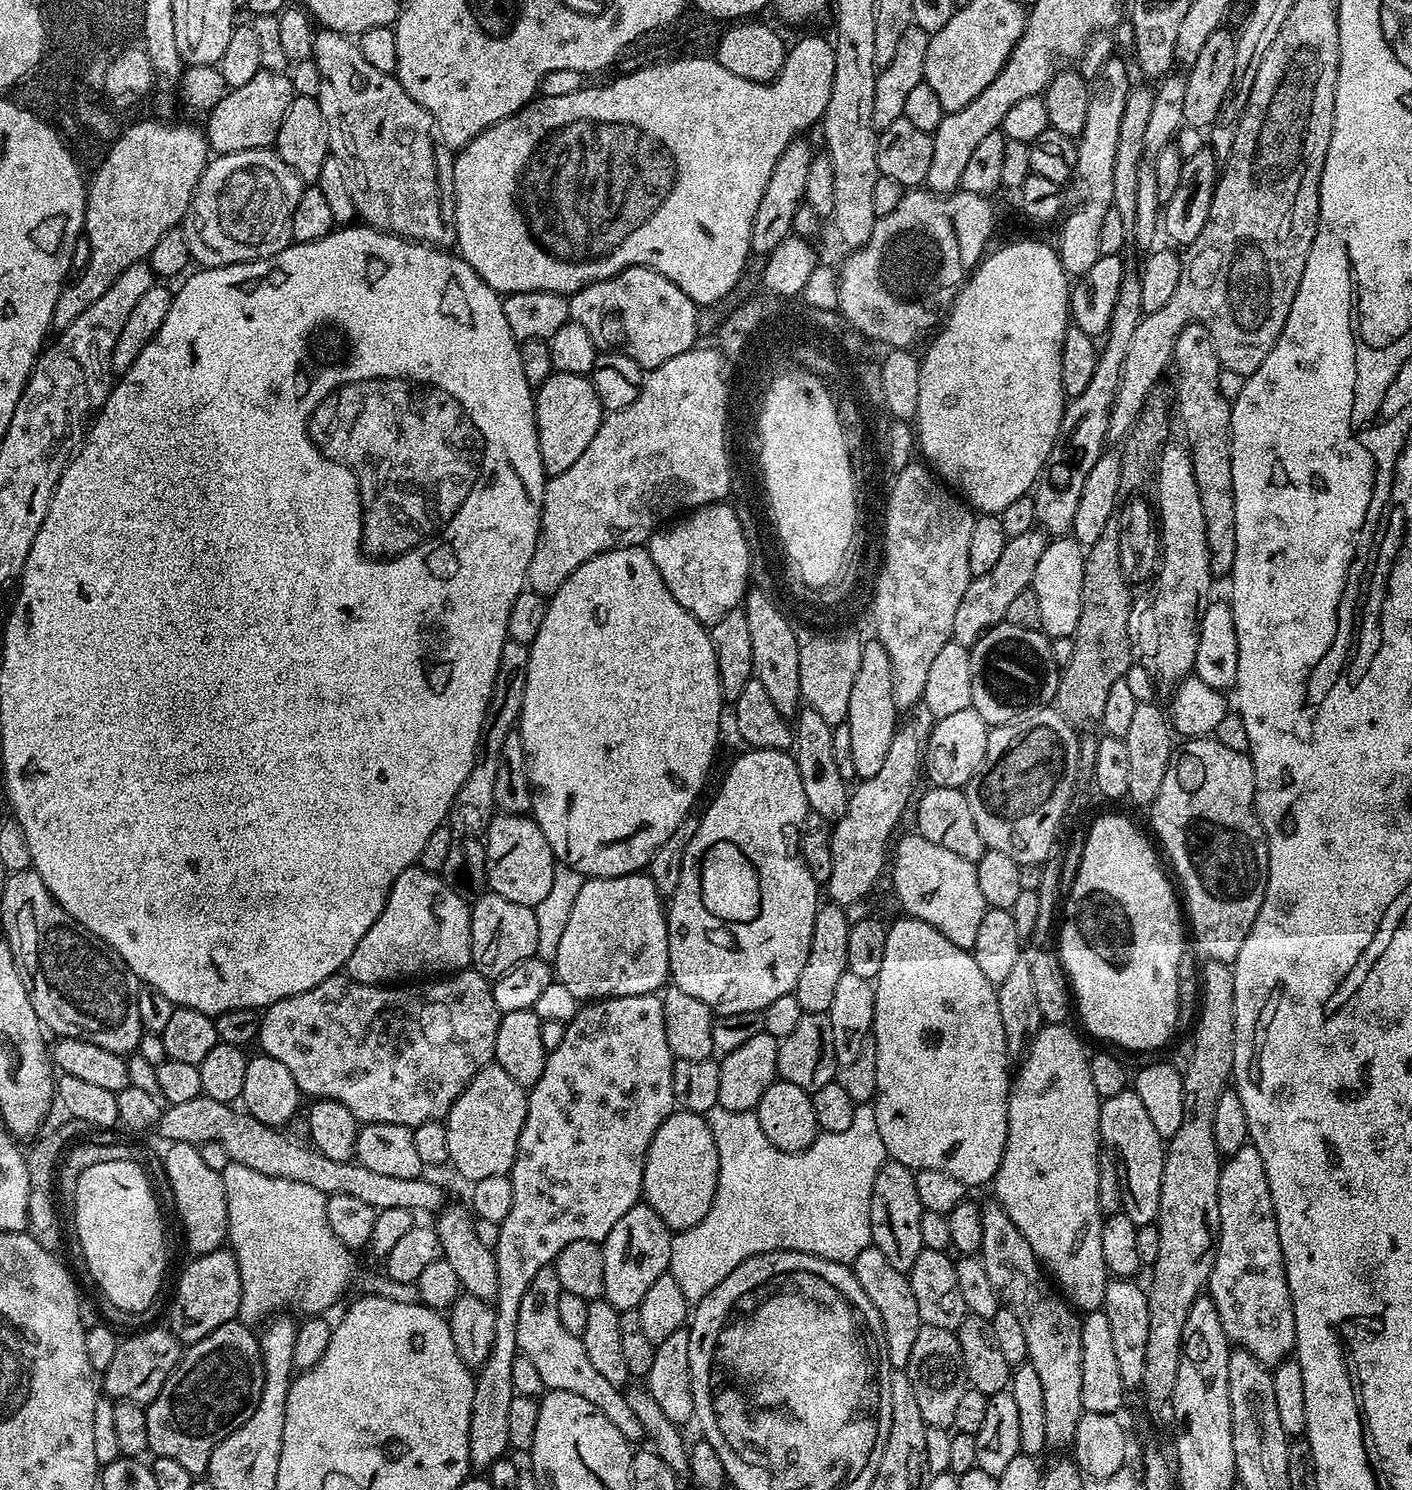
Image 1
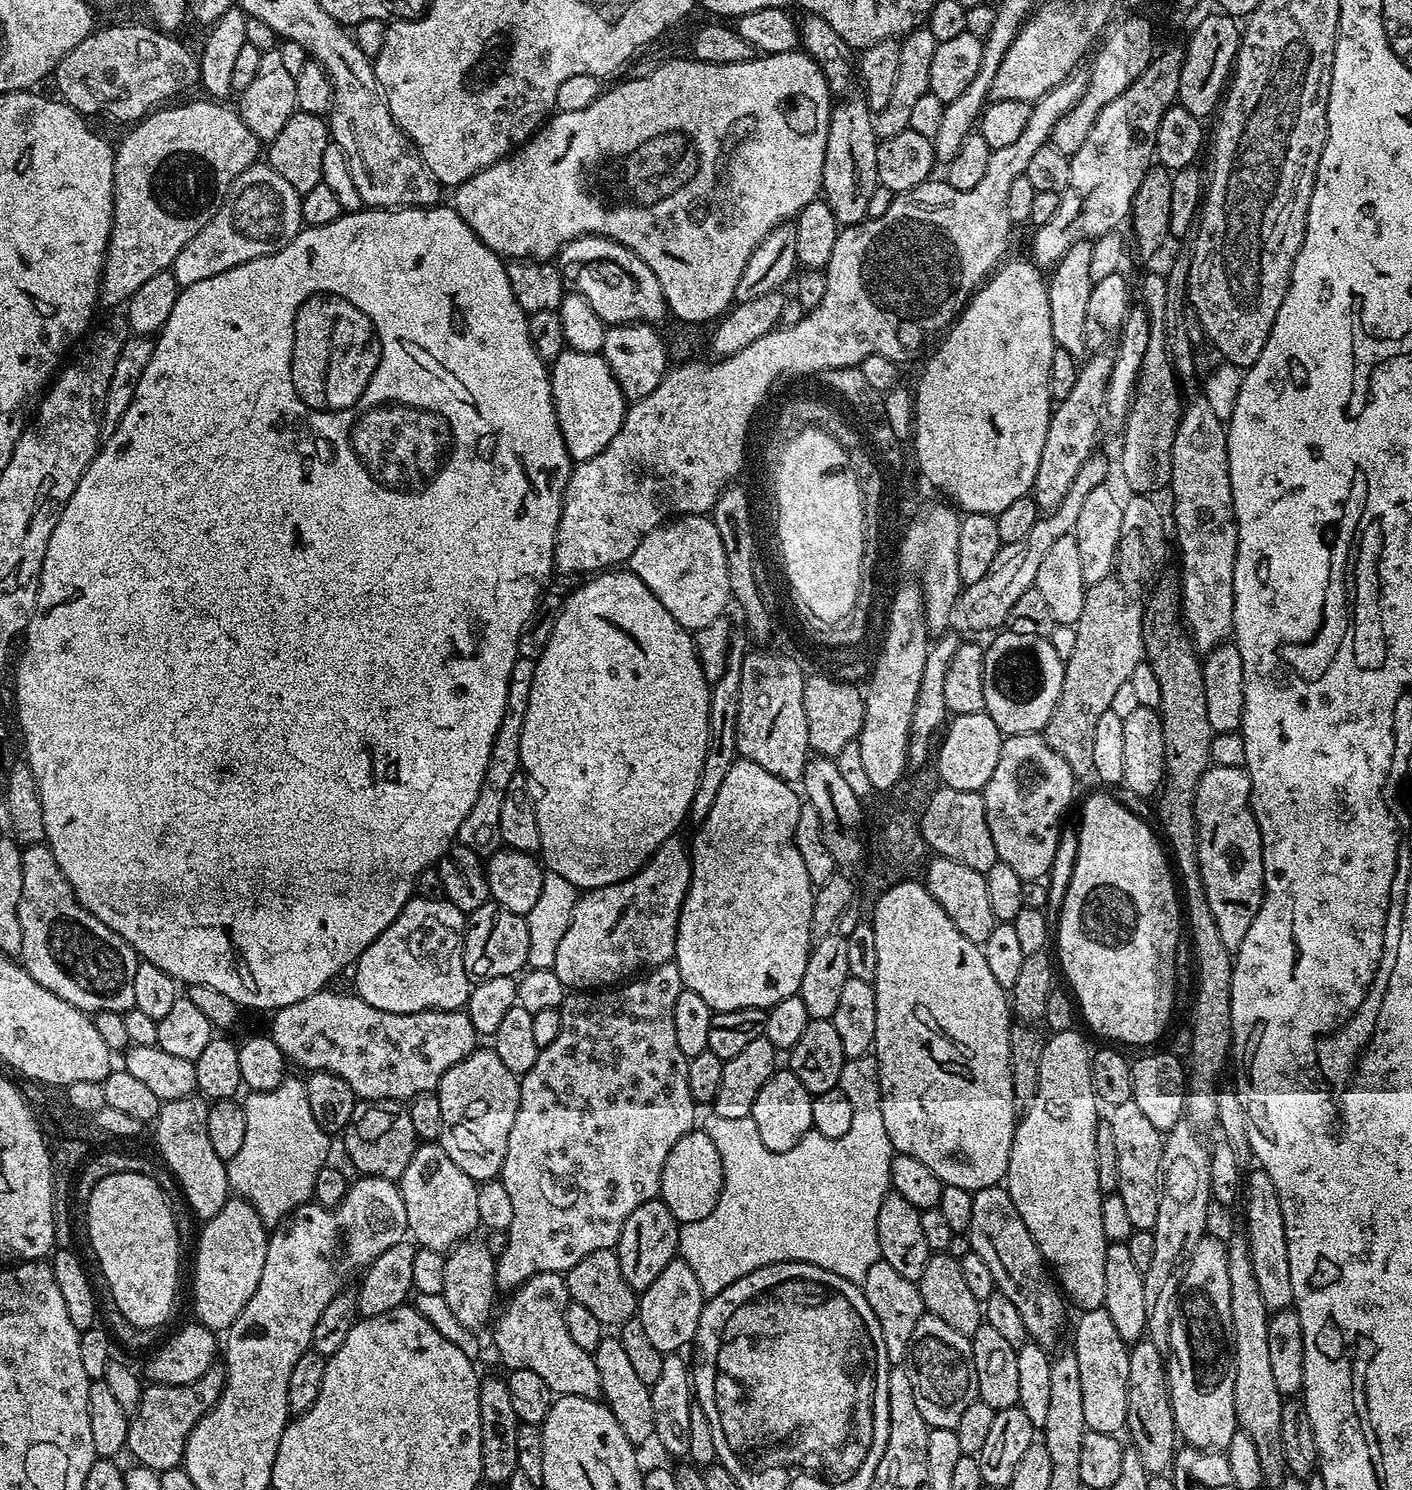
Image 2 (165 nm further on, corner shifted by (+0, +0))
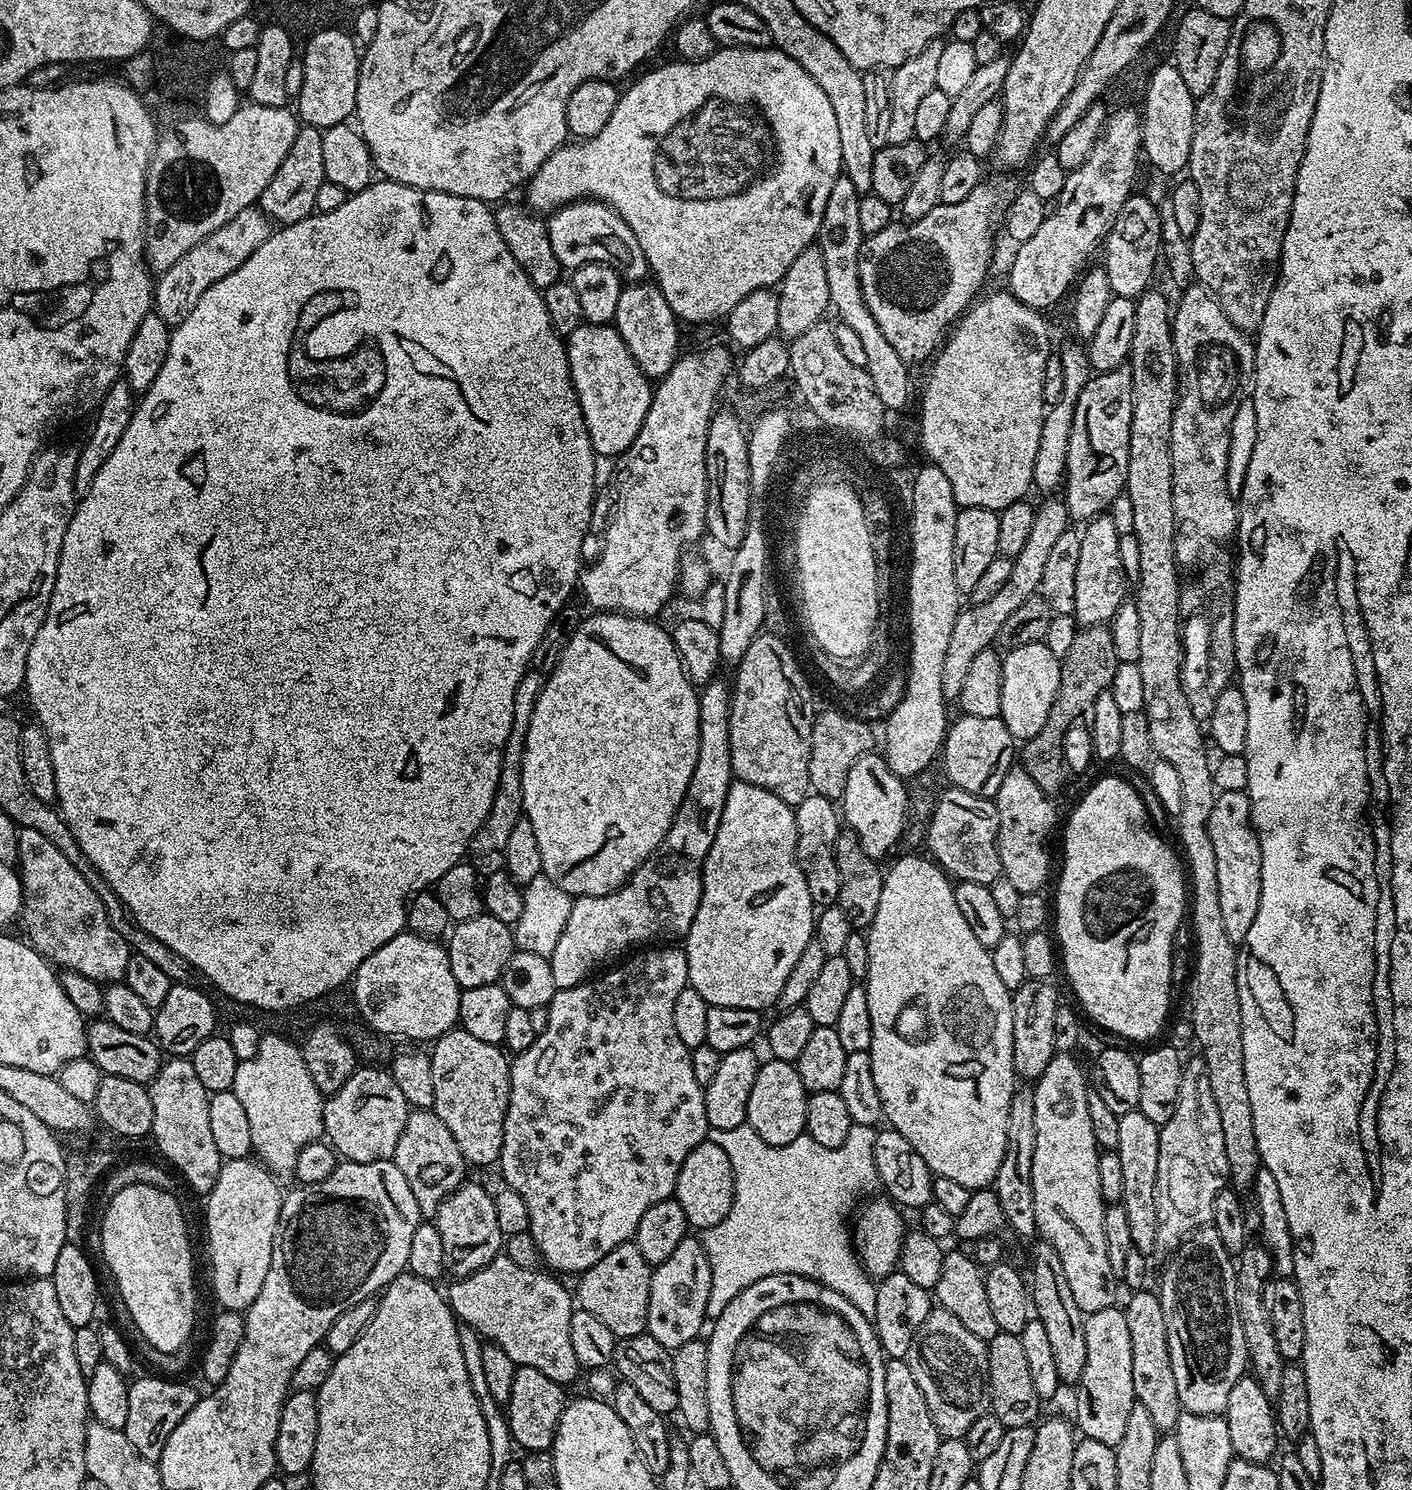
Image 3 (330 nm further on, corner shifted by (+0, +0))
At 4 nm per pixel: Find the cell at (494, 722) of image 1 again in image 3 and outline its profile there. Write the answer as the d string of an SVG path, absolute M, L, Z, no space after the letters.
M531 670L525 672L522 682L518 682L518 690L514 690L514 722L510 730L510 738L504 747L504 757L502 758L502 769L512 768L512 780L502 778L498 782L498 789L495 790L494 802L491 804L490 814L486 822L479 828L478 833L470 840L468 847L468 860L479 877L486 878L496 872L494 864L504 864L504 850L507 839L514 830L515 823L522 818L524 799L522 798L522 782L519 777L522 774L522 758L524 757L524 747L526 746L526 730L530 730L530 714L534 714L534 706L538 702L538 694L542 694L542 686L545 677L540 672Z

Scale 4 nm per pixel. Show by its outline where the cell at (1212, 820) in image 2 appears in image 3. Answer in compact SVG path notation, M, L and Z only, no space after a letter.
M1247 791L1221 792L1214 802L1214 810L1210 810L1210 842L1214 845L1214 858L1218 861L1218 902L1222 909L1223 928L1227 937L1237 946L1243 945L1246 934L1250 934L1250 926L1254 926L1254 918L1258 914L1258 902L1262 902L1262 850L1252 827L1252 803L1248 800Z

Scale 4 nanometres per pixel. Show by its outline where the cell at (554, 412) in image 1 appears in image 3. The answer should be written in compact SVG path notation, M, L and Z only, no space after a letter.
M583 322L566 338L570 378L578 394L578 406L590 434L592 449L597 457L615 458L623 454L638 438L642 422L650 410L653 381L634 362L634 354L626 350L622 334L612 324L590 324Z

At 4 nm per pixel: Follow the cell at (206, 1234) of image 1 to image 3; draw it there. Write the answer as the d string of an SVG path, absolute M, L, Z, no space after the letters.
M168 1058L160 1065L160 1072L147 1085L150 1102L154 1106L154 1122L152 1123L151 1139L156 1139L156 1148L169 1160L167 1163L180 1171L180 1176L196 1192L211 1192L214 1182L220 1177L222 1157L218 1154L218 1146L214 1146L214 1138L210 1131L210 1110L208 1109L209 1092L202 1086L198 1073L194 1071L191 1059Z

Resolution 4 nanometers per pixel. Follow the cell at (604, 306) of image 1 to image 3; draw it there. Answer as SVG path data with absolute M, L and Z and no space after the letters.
M591 198L573 200L571 204L563 204L551 213L546 223L551 249L561 269L571 270L590 262L602 262L616 271L625 282L640 282L649 275L646 254L642 254L642 246L638 246L634 230L622 222L609 204Z

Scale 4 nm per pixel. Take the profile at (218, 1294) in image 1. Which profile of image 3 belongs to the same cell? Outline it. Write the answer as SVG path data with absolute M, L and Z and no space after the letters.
M255 1159L224 1160L220 1177L214 1182L208 1200L208 1250L213 1262L213 1292L215 1303L229 1312L243 1313L258 1298L262 1282L266 1282L266 1270L270 1270L270 1258L274 1246L274 1234L280 1217L282 1191L276 1185L277 1177Z

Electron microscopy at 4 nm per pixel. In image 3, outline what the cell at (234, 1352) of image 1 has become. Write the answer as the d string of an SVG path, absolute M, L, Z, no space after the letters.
M160 1374L147 1375L133 1379L128 1385L128 1417L122 1431L126 1434L130 1446L134 1446L134 1450L138 1450L142 1458L158 1462L162 1458L162 1450L166 1450L166 1438L170 1438L174 1426L178 1426L178 1422L182 1422L182 1418L190 1414L197 1402L198 1392L190 1385L183 1384L183 1379L165 1378Z

